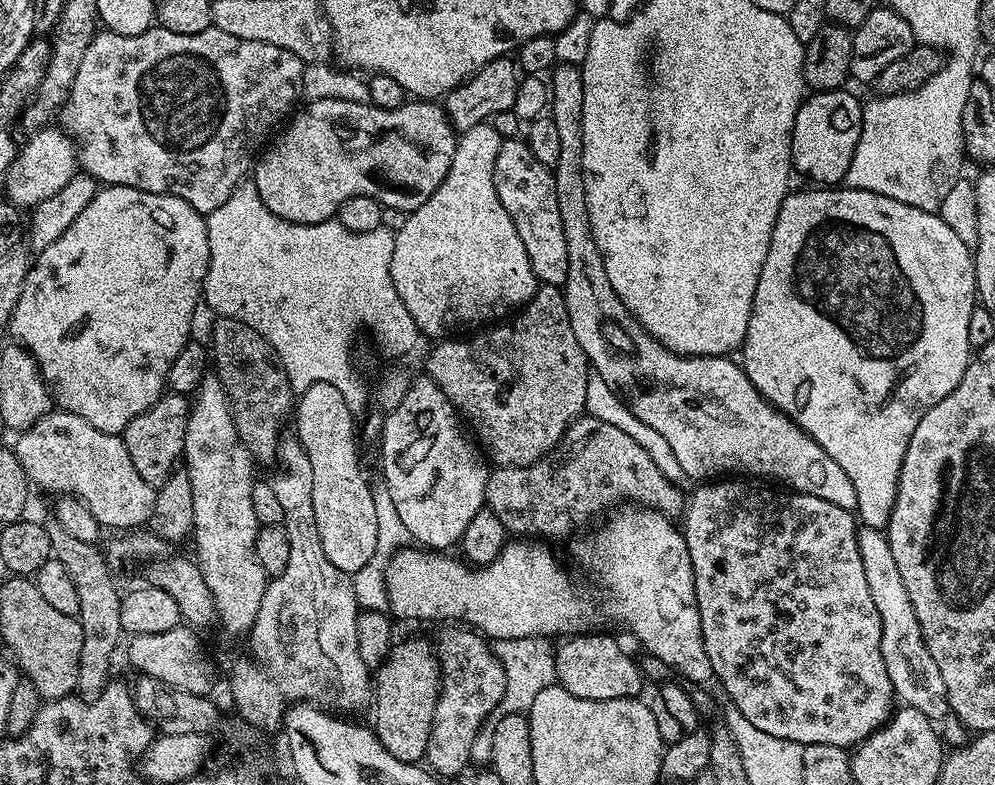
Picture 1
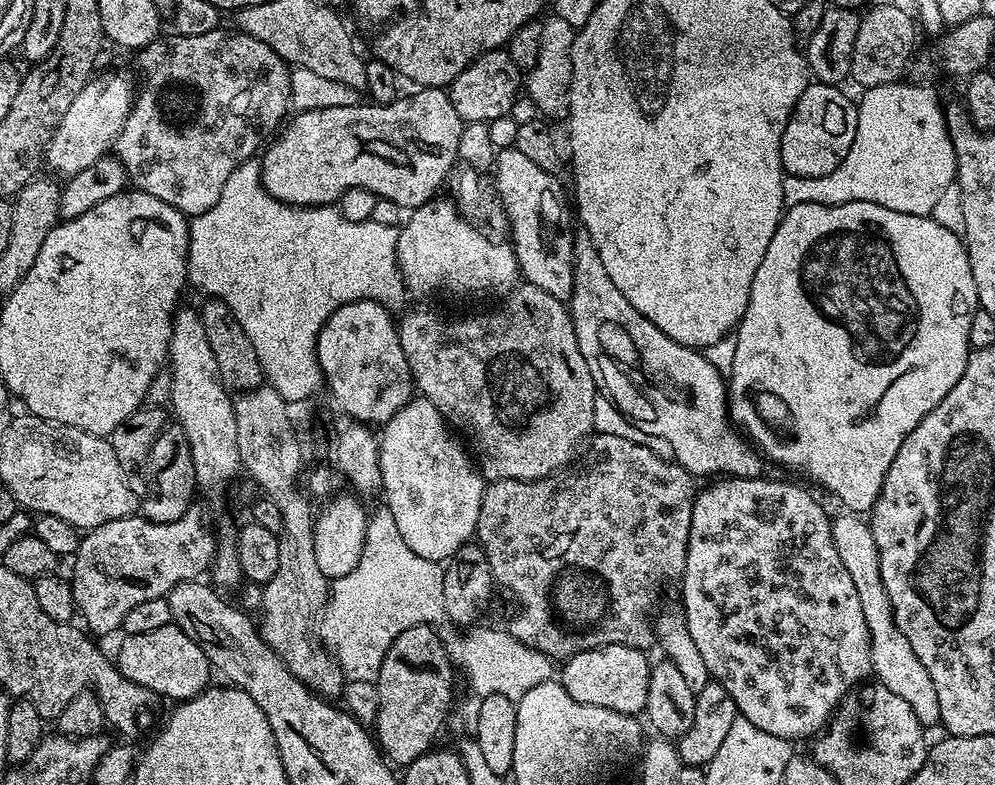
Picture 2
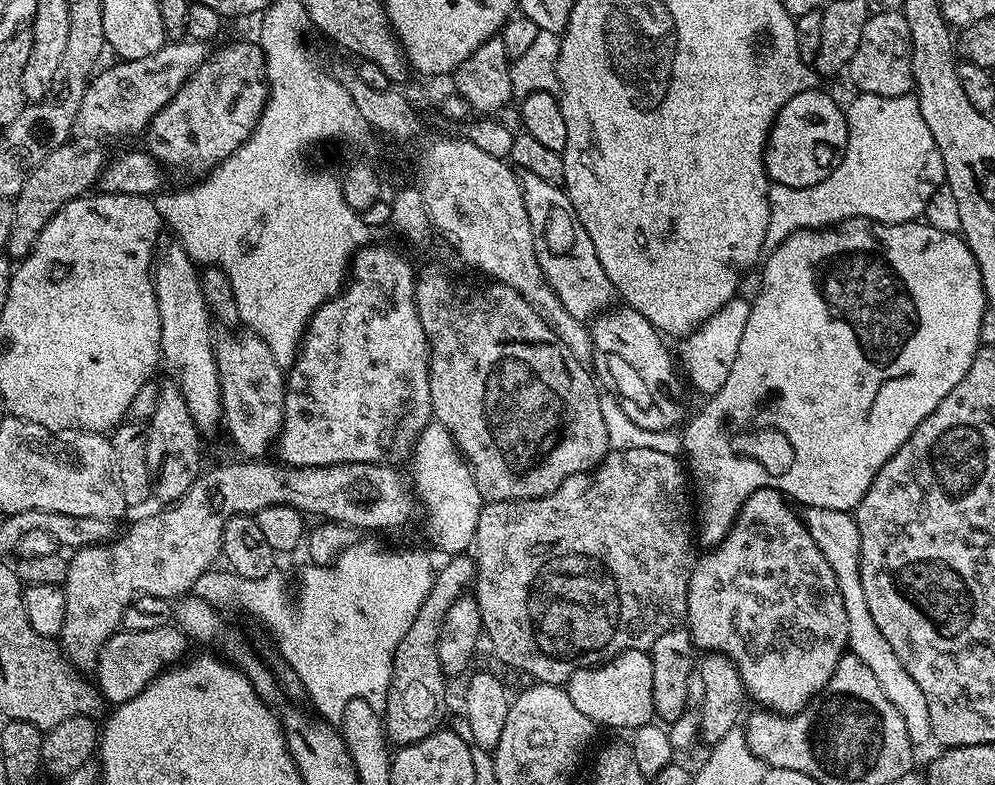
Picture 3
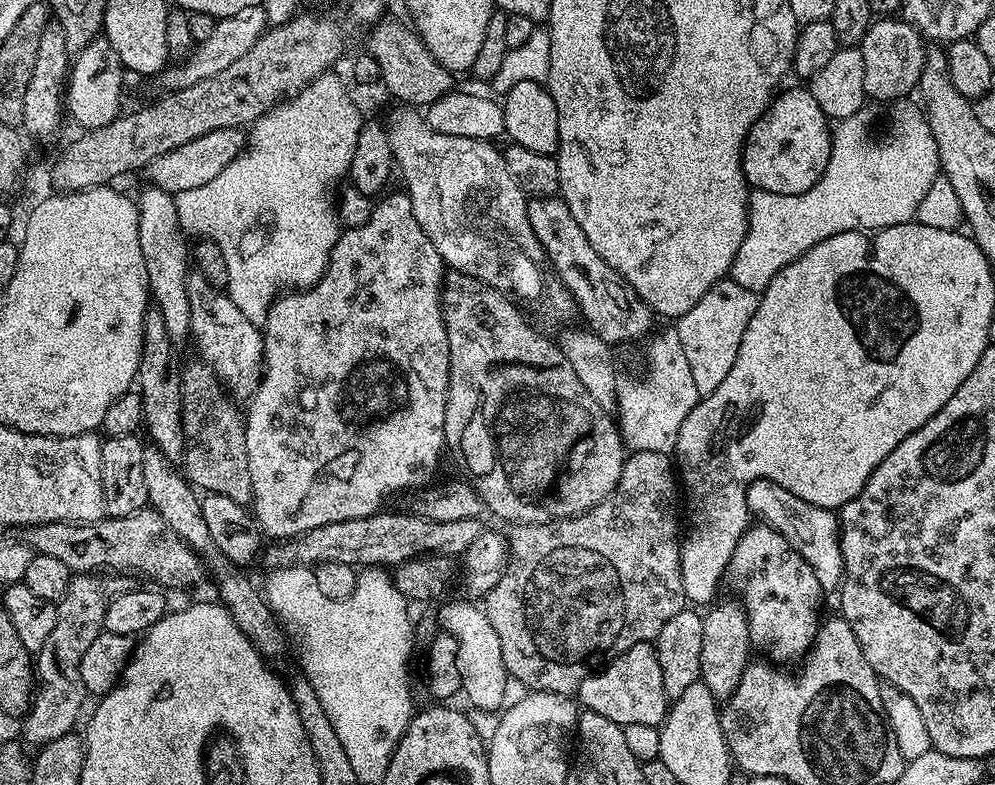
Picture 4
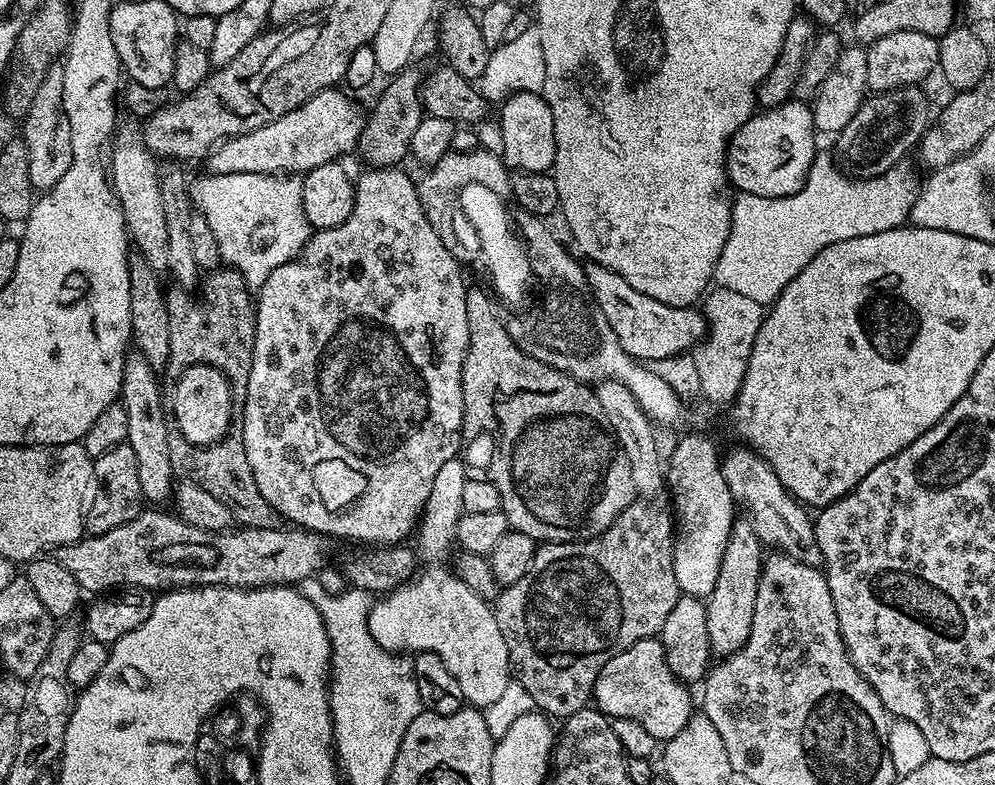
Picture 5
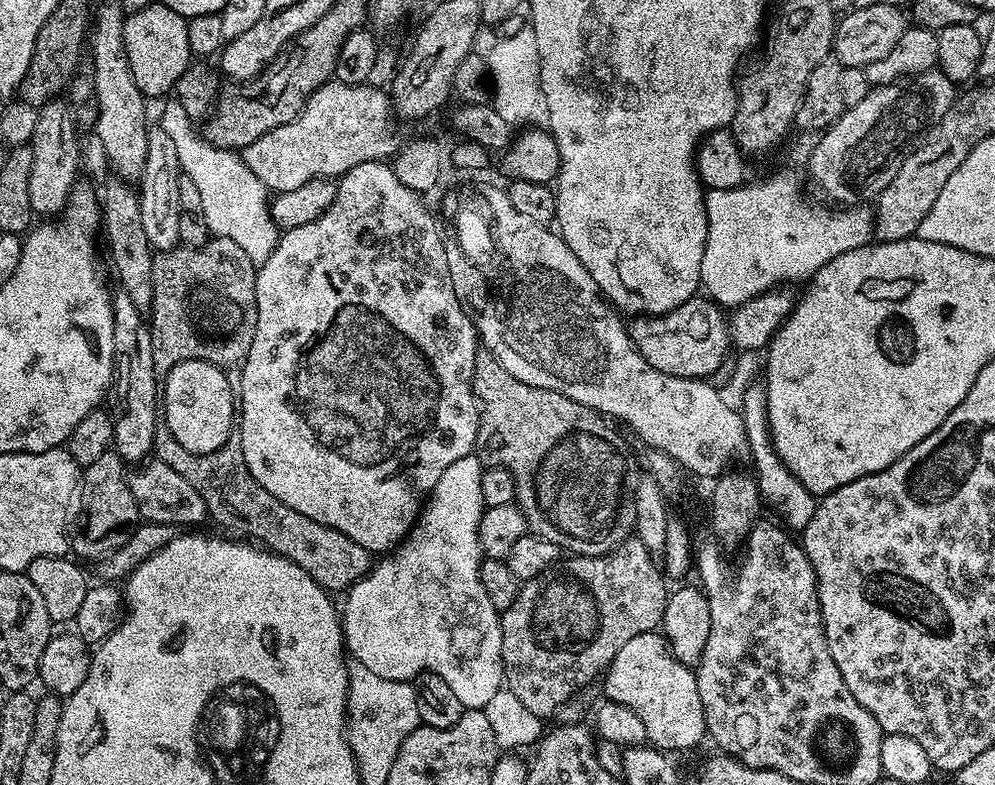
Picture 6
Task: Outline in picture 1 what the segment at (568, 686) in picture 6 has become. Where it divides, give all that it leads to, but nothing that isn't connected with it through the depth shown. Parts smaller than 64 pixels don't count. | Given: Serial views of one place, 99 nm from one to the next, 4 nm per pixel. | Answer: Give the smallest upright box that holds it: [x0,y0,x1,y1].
[484,414,686,538]

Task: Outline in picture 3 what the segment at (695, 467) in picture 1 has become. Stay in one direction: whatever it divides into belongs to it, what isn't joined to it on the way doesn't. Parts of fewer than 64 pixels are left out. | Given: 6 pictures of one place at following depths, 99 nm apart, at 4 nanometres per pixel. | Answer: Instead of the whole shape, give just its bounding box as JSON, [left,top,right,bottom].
[590,306,685,432]

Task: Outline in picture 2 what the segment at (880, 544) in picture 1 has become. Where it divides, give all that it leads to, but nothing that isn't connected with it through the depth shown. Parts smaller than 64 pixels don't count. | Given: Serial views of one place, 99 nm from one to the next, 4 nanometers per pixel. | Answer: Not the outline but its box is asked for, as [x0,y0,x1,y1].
[832,514,940,726]

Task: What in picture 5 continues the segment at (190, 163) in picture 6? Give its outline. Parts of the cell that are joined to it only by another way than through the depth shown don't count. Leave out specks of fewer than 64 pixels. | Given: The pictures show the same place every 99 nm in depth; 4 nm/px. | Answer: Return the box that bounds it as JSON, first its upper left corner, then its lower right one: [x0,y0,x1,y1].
[190,174,314,290]

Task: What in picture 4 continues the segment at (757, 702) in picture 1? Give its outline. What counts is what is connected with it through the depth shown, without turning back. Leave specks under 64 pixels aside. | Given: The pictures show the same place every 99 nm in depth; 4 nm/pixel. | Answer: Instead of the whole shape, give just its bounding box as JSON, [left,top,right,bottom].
[727,522,822,661]

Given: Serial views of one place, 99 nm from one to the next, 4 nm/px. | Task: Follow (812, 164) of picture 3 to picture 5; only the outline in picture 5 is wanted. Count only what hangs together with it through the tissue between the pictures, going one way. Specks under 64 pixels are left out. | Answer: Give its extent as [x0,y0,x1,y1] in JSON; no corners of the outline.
[724,98,818,198]

